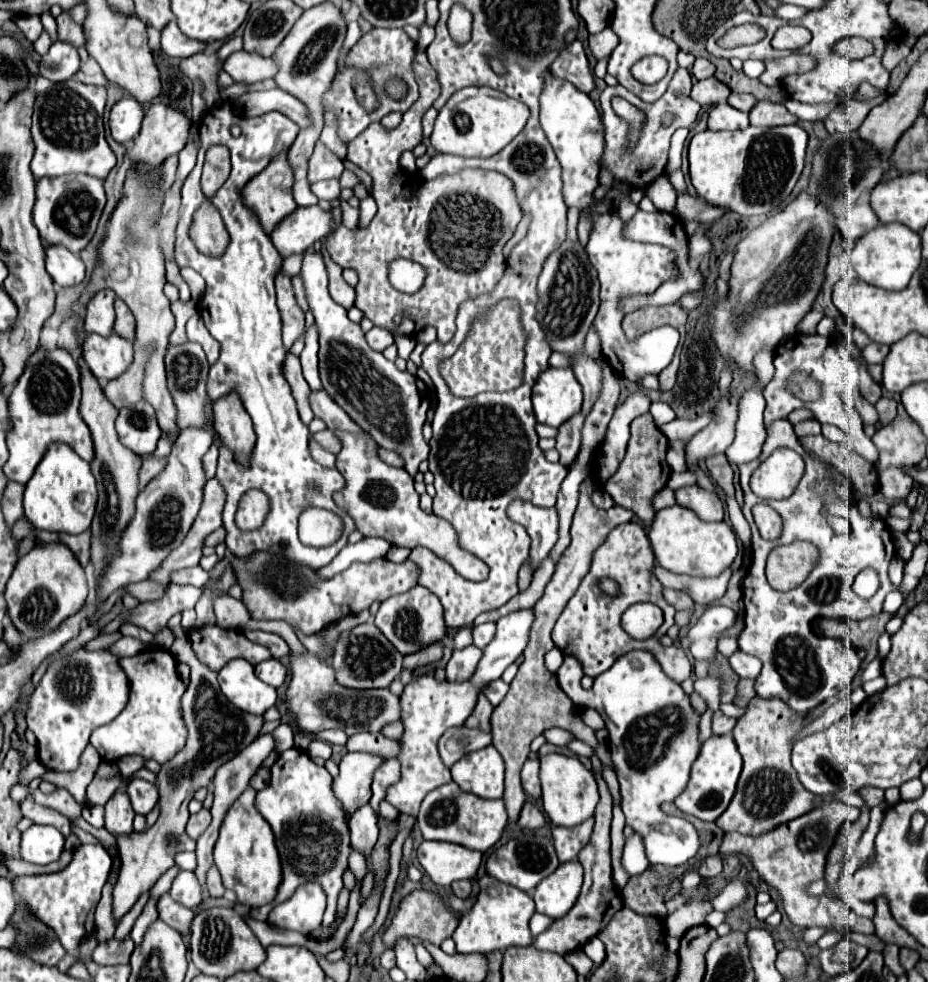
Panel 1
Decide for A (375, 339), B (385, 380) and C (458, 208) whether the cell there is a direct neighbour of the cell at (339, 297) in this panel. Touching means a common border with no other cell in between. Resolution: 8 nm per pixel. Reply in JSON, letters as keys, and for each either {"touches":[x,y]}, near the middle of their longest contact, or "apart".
{"A":"apart","B":{"touches":[327,286]},"C":{"touches":[328,253]}}

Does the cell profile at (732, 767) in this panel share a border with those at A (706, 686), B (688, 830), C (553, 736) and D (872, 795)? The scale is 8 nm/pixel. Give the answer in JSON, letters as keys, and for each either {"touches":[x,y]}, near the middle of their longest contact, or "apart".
{"A":"apart","B":{"touches":[689,772]},"C":"apart","D":"apart"}

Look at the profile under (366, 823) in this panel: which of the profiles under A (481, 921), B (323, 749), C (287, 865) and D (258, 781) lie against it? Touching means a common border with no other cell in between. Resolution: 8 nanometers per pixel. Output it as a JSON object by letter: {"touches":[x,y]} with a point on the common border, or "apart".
{"A":"apart","B":"apart","C":{"touches":[349,832]},"D":"apart"}

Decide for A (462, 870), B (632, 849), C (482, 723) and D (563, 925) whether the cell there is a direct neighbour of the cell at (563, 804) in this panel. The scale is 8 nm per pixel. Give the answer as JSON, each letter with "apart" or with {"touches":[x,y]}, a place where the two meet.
{"A":"apart","B":"apart","C":"apart","D":{"touches":[599,795]}}

